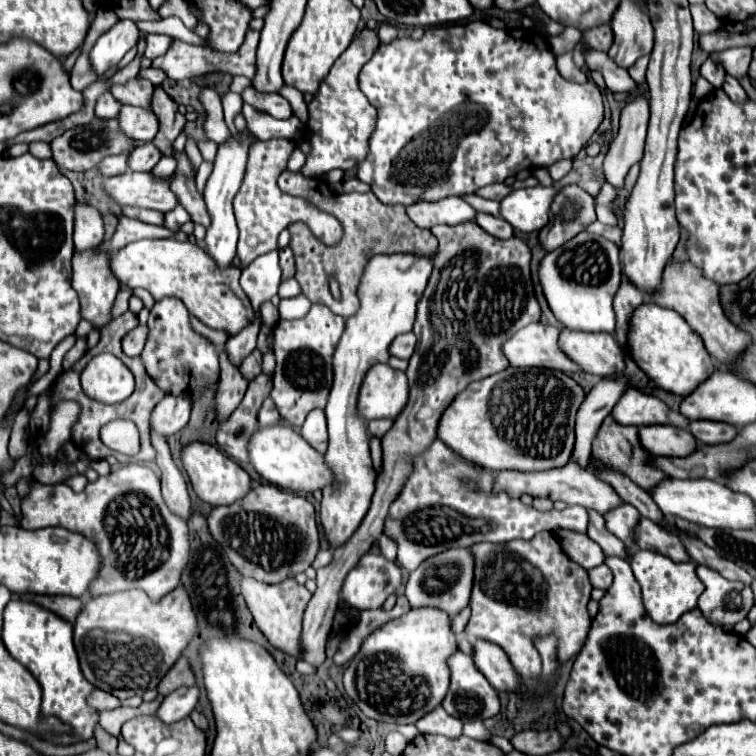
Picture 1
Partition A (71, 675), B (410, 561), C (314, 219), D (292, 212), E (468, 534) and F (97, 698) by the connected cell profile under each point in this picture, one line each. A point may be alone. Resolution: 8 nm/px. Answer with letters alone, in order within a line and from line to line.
A
B E
C D
F

